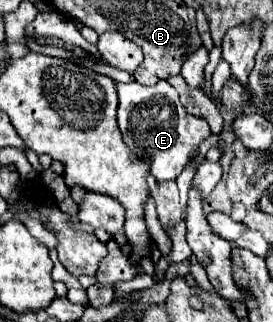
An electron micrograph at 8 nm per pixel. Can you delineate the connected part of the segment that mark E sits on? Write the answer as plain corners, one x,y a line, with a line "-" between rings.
160,80
156,86
148,88
138,82
118,84
118,126
128,148
144,162
152,164
152,176
158,180
176,180
184,166
190,162
192,150
196,150
210,134
208,122
186,112
178,100
178,92
166,82

